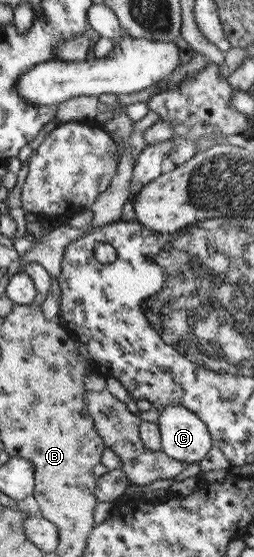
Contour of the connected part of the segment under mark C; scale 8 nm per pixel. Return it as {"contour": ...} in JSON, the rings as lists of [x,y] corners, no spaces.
{"contour":[[[182,405],[158,410],[160,451],[180,462],[198,462],[213,445],[206,425]]]}

